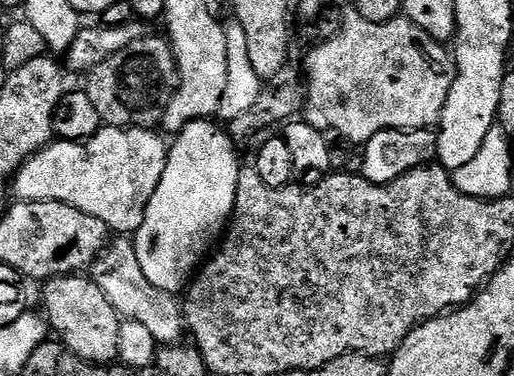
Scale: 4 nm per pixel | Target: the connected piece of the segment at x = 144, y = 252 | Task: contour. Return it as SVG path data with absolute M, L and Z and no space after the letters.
M199 121L177 132L178 140L168 147L164 177L160 177L160 185L148 201L140 229L132 236L144 277L161 291L178 293L189 284L234 213L240 162L234 140L217 125Z

